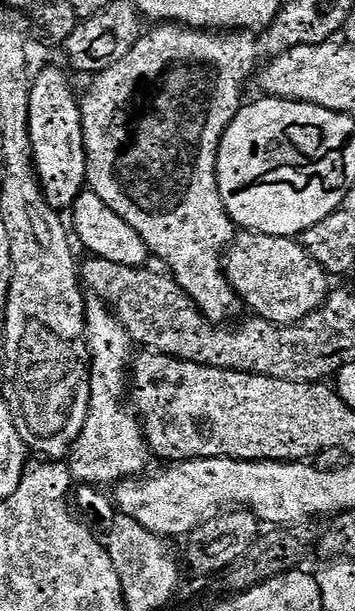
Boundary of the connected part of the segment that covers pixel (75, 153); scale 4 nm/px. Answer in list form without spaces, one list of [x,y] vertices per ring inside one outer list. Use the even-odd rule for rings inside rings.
[[[56,66],[46,67],[40,75],[37,73],[33,77],[30,92],[30,144],[36,175],[44,198],[58,212],[67,211],[76,203],[76,197],[85,193],[88,180],[80,102],[78,94],[76,98],[72,91],[69,71],[64,70]]]

